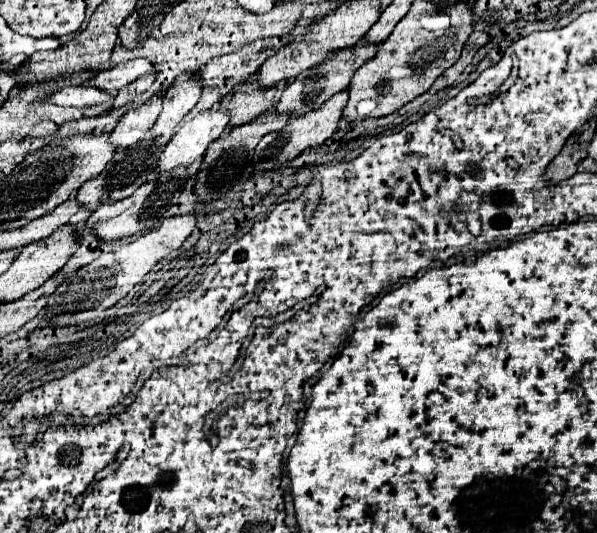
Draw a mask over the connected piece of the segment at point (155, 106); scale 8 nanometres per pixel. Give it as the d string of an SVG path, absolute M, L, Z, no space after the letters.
M162 92L153 95L138 109L131 110L110 133L110 143L116 151L124 151L138 143L144 133L154 125L162 110Z

